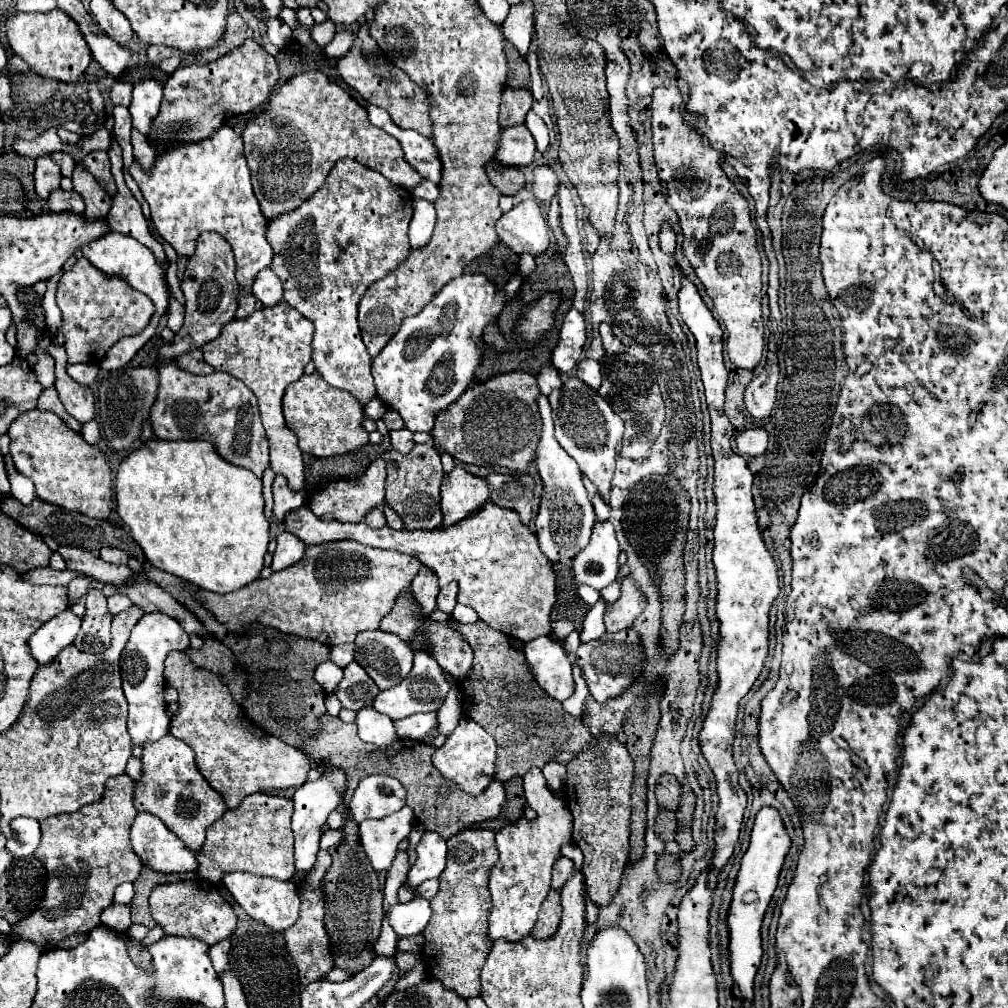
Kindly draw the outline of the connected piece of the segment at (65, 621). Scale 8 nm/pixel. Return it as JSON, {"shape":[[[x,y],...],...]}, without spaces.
{"shape":[[[65,610],[45,622],[29,640],[29,648],[33,658],[39,666],[45,666],[57,658],[57,654],[73,644],[77,632],[81,628],[81,618],[75,616],[71,610]]]}

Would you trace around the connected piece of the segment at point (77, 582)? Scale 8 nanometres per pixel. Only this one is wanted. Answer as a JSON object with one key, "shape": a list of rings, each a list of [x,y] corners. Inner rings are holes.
{"shape":[[[77,576],[69,582],[69,602],[79,600],[81,596],[85,596],[85,592],[89,590],[89,580],[83,576]]]}

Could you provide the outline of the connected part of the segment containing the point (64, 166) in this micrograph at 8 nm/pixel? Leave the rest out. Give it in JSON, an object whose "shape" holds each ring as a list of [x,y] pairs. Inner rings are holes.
{"shape":[[[55,152],[55,154],[51,154],[51,158],[61,166],[61,174],[63,174],[63,176],[71,176],[71,172],[73,172],[73,168],[75,168],[75,160],[73,160],[69,154],[65,154],[65,152]]]}

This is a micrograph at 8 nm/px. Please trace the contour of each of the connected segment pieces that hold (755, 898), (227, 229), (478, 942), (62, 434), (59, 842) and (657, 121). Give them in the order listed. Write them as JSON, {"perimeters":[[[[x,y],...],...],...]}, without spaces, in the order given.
{"perimeters":[[[[761,808],[755,816],[755,824],[751,830],[751,844],[741,858],[741,868],[735,878],[733,898],[727,912],[727,928],[729,928],[729,962],[731,962],[731,976],[741,990],[743,998],[753,998],[753,978],[761,964],[761,922],[765,910],[771,902],[771,896],[777,888],[779,872],[783,868],[785,854],[789,852],[791,840],[783,828],[779,812],[775,808]]],[[[223,124],[221,128],[217,128],[209,138],[199,140],[199,142],[187,142],[187,144],[169,144],[169,146],[161,146],[155,148],[155,162],[149,170],[141,168],[141,164],[137,160],[133,160],[133,164],[129,166],[129,174],[135,178],[135,182],[139,184],[143,198],[149,202],[151,208],[151,218],[153,224],[157,226],[161,238],[165,242],[169,242],[175,252],[179,256],[193,256],[195,252],[195,242],[197,236],[205,230],[213,230],[219,232],[229,246],[233,248],[235,254],[235,262],[237,262],[237,282],[243,288],[251,288],[255,276],[267,268],[271,264],[271,246],[265,240],[265,216],[259,210],[259,202],[251,190],[251,174],[249,174],[249,166],[245,162],[243,156],[243,140],[235,134],[235,130],[229,124]]],[[[463,830],[455,836],[451,836],[447,840],[447,868],[443,870],[443,874],[439,876],[439,892],[437,896],[431,900],[431,920],[423,932],[425,944],[421,950],[421,958],[427,966],[427,976],[439,980],[441,984],[445,984],[445,988],[457,992],[461,998],[471,998],[471,996],[479,996],[479,970],[485,964],[485,956],[489,954],[489,948],[493,944],[493,940],[487,934],[489,928],[489,912],[493,908],[491,902],[491,894],[489,894],[489,870],[493,868],[493,864],[497,862],[497,846],[495,846],[495,832],[493,830]]],[[[39,408],[27,410],[19,414],[9,428],[11,438],[11,456],[17,464],[19,472],[25,472],[37,488],[37,496],[41,500],[49,500],[49,504],[57,504],[61,508],[69,508],[81,512],[91,518],[109,518],[111,512],[111,470],[105,454],[99,448],[89,446],[81,434],[67,428],[67,424],[53,412],[41,412]]],[[[127,774],[113,776],[105,784],[103,798],[79,808],[71,814],[57,814],[41,820],[41,844],[35,858],[47,872],[43,898],[39,906],[13,924],[9,934],[3,934],[7,944],[27,940],[37,944],[41,952],[59,948],[59,942],[71,934],[89,934],[101,924],[101,912],[113,902],[113,892],[123,882],[133,882],[143,862],[135,858],[129,842],[129,830],[137,816],[133,808],[133,780]]],[[[655,88],[651,102],[655,166],[683,232],[683,254],[725,326],[729,358],[737,368],[753,370],[763,356],[765,324],[761,318],[761,258],[749,204],[721,170],[721,154],[683,124],[681,106],[681,94],[675,88]]]]}

